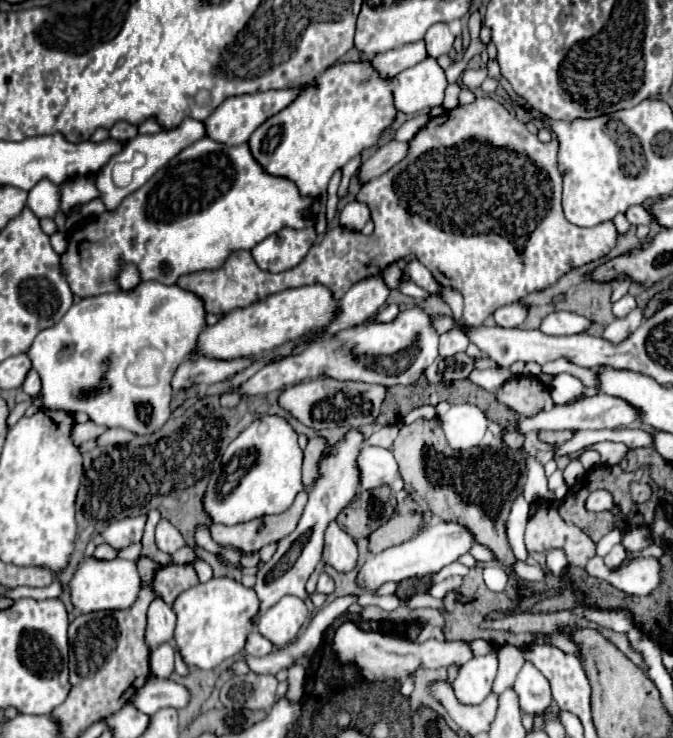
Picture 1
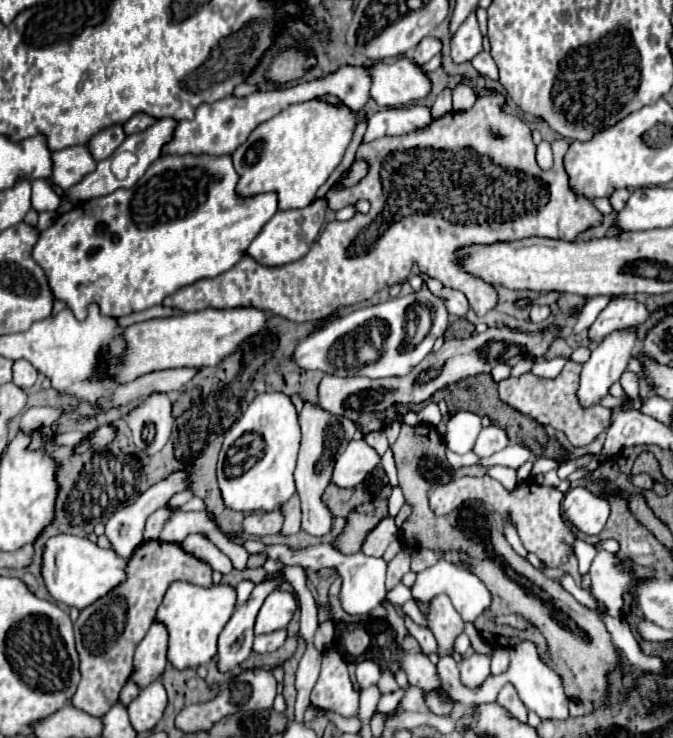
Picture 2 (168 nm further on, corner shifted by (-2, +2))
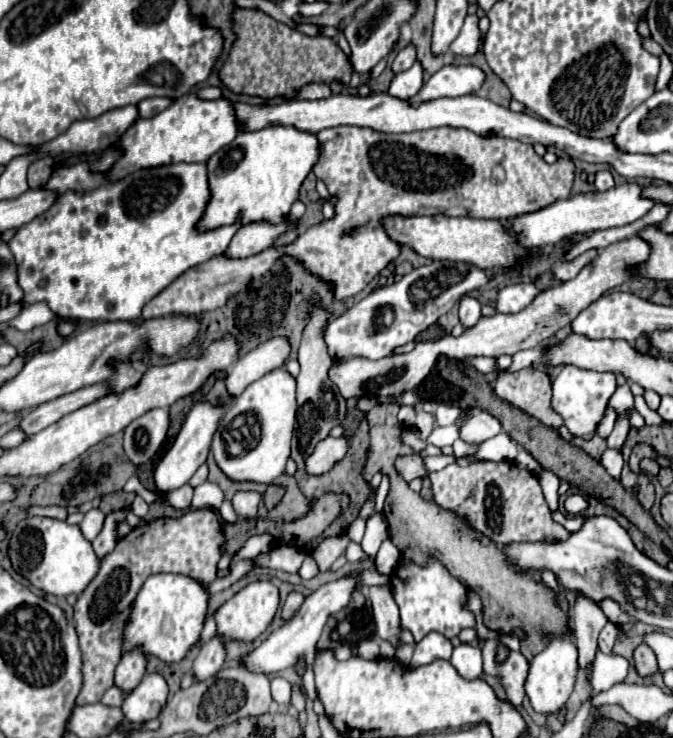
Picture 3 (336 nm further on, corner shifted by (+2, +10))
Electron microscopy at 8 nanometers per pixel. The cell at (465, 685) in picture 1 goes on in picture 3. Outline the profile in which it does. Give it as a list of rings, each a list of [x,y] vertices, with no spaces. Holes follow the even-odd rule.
[[[470,644],[456,646],[450,662],[462,678],[478,678],[482,674],[482,650],[478,646]]]

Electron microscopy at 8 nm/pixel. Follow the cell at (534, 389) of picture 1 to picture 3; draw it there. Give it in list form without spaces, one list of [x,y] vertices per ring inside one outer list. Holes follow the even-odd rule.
[[[524,368],[518,372],[500,372],[498,380],[494,382],[494,392],[502,400],[538,418],[542,424],[558,428],[562,426],[562,418],[552,410],[550,386],[552,382],[544,372],[536,368]]]

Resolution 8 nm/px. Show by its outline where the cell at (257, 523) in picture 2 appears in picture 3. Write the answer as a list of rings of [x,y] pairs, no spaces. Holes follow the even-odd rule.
[[[238,490],[232,496],[234,510],[242,518],[256,518],[256,510],[258,510],[260,500],[262,500],[262,496],[258,492],[246,492],[246,490]]]

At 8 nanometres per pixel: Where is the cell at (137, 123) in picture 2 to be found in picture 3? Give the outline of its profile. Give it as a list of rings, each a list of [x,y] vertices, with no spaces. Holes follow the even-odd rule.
[[[146,98],[138,104],[138,110],[140,110],[140,118],[152,118],[156,116],[158,112],[162,112],[164,108],[168,108],[172,104],[172,98]]]

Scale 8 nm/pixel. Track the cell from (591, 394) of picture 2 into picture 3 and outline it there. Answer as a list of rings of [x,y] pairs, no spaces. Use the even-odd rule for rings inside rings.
[[[564,366],[552,380],[552,408],[562,416],[572,434],[582,436],[594,432],[604,418],[608,400],[616,392],[616,376],[610,372],[590,372],[576,366]]]

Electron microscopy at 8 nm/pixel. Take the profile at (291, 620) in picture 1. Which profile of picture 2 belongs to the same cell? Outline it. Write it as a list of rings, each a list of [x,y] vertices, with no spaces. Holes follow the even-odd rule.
[[[282,590],[272,592],[260,608],[254,634],[270,634],[288,628],[296,610],[298,610],[298,600],[294,594]]]

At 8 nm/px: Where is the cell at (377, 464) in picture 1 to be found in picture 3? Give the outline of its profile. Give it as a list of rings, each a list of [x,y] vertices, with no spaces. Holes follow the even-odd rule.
[[[324,438],[324,442],[318,442],[314,452],[304,458],[304,472],[306,474],[324,474],[328,472],[334,462],[342,460],[348,450],[346,438]]]

